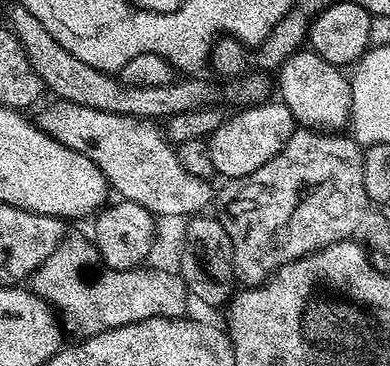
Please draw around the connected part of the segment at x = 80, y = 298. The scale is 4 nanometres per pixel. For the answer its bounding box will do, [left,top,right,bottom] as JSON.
[29,237,189,334]

